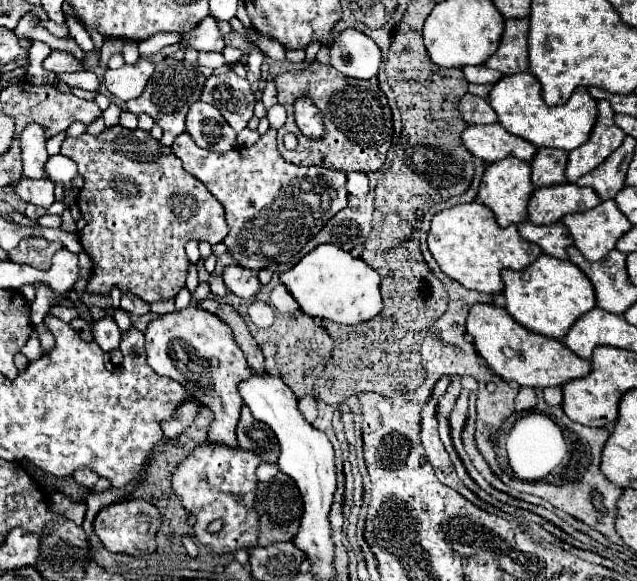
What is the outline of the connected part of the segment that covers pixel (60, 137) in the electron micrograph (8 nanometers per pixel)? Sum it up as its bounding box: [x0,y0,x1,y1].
[46,132,66,156]

